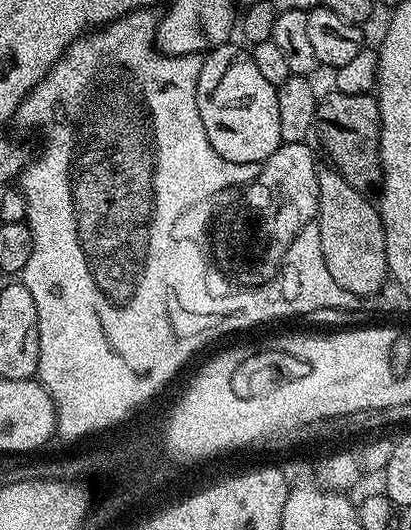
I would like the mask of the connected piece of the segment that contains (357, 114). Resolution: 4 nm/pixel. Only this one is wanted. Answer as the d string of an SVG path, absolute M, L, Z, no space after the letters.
M330 91L329 94L320 98L317 107L317 120L319 122L319 133L321 129L321 145L325 148L325 153L330 157L332 168L339 171L339 175L343 175L343 179L347 179L347 183L351 183L351 187L355 187L355 191L369 195L380 186L381 183L381 116L379 115L379 103L373 93L364 93L363 95L343 95L336 91Z

